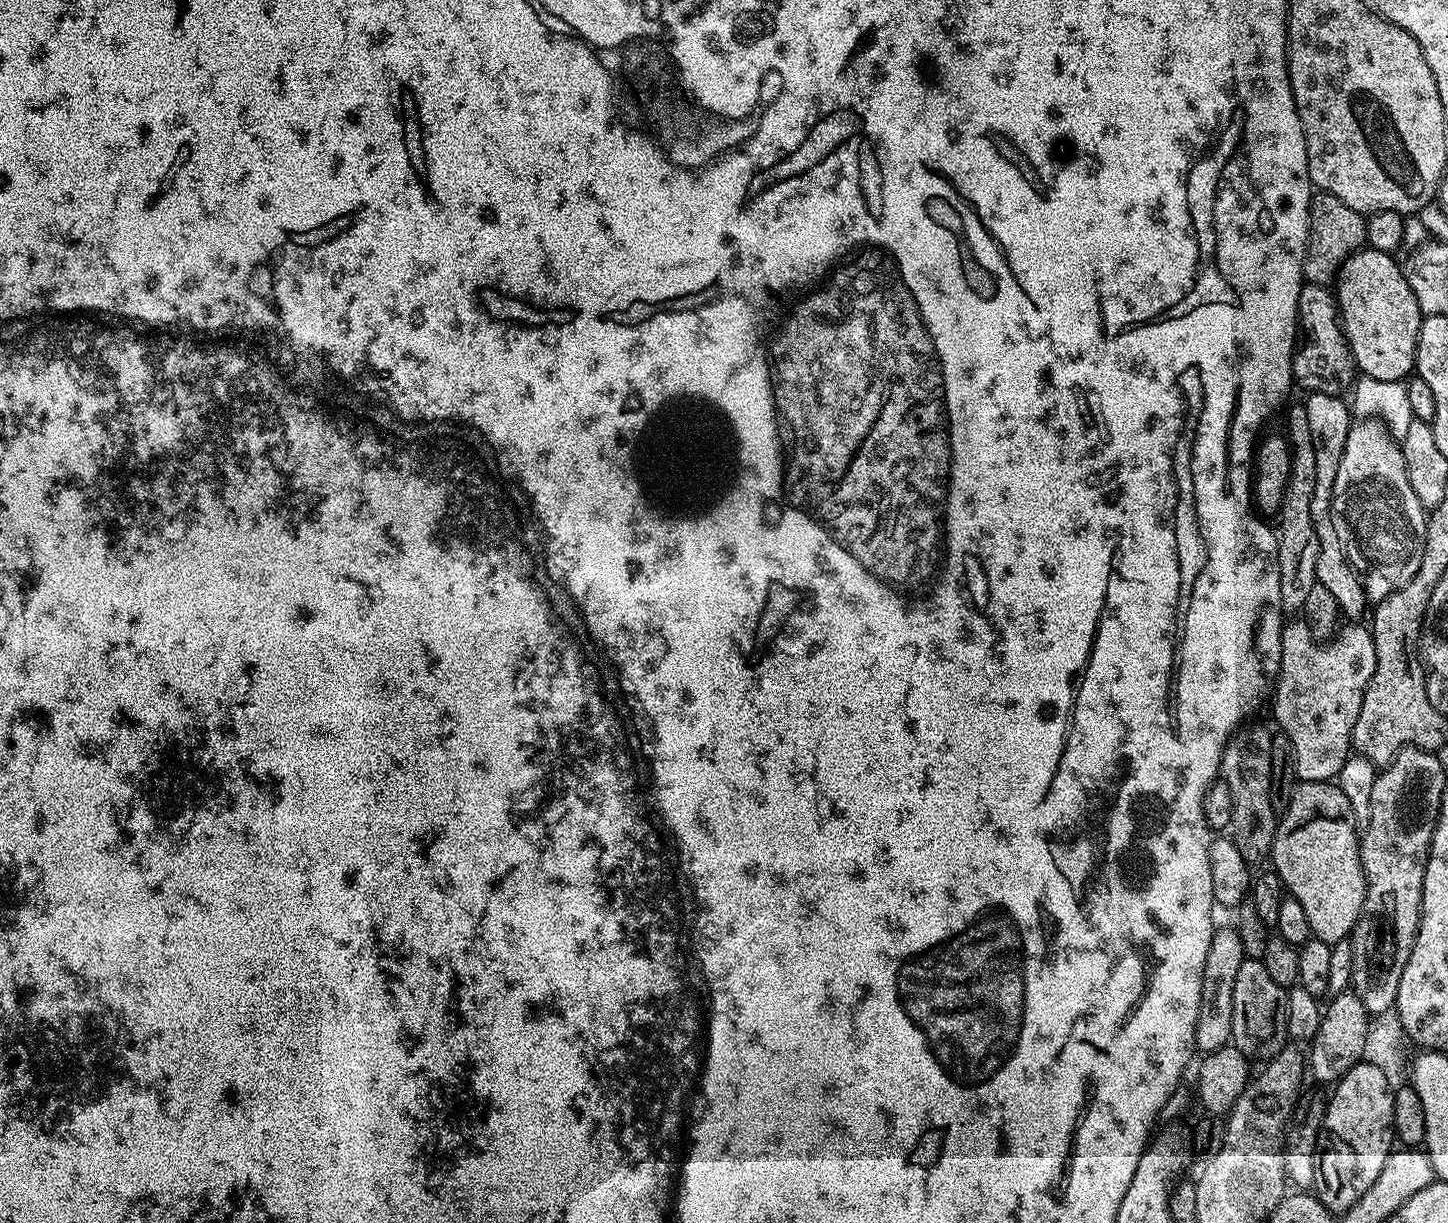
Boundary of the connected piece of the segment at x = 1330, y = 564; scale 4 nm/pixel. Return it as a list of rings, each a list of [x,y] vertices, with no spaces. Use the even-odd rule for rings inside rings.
[[[1321,392],[1307,393],[1303,401],[1306,418],[1310,421],[1310,434],[1314,438],[1314,498],[1310,502],[1310,514],[1314,530],[1318,534],[1320,549],[1316,563],[1316,583],[1321,584],[1334,596],[1339,604],[1339,611],[1352,622],[1359,621],[1364,607],[1370,604],[1364,593],[1364,581],[1353,564],[1348,561],[1338,534],[1332,525],[1332,491],[1334,478],[1338,478],[1338,462],[1342,462],[1342,450],[1346,450],[1346,438],[1354,423],[1350,404],[1343,395],[1331,396]]]

